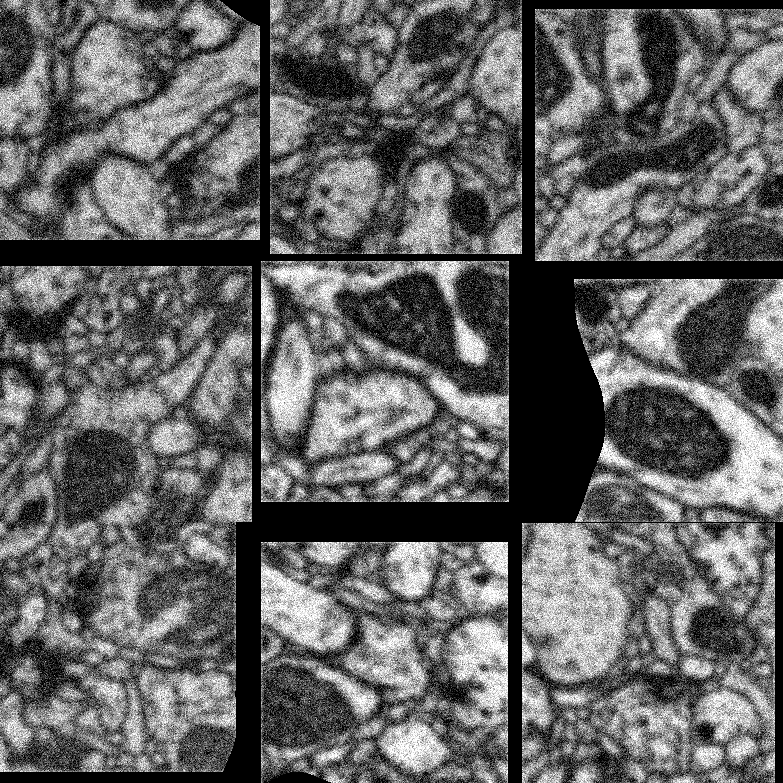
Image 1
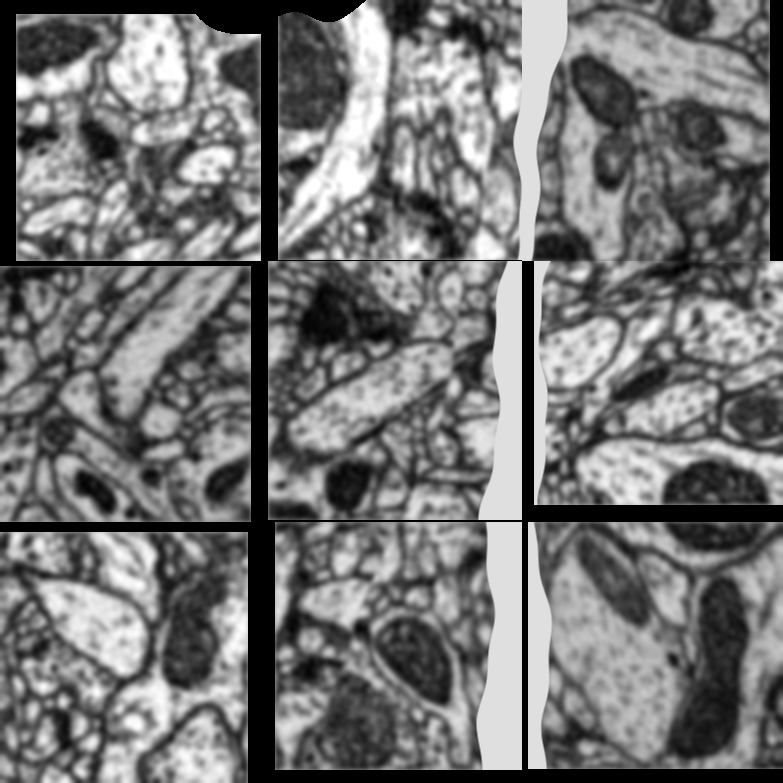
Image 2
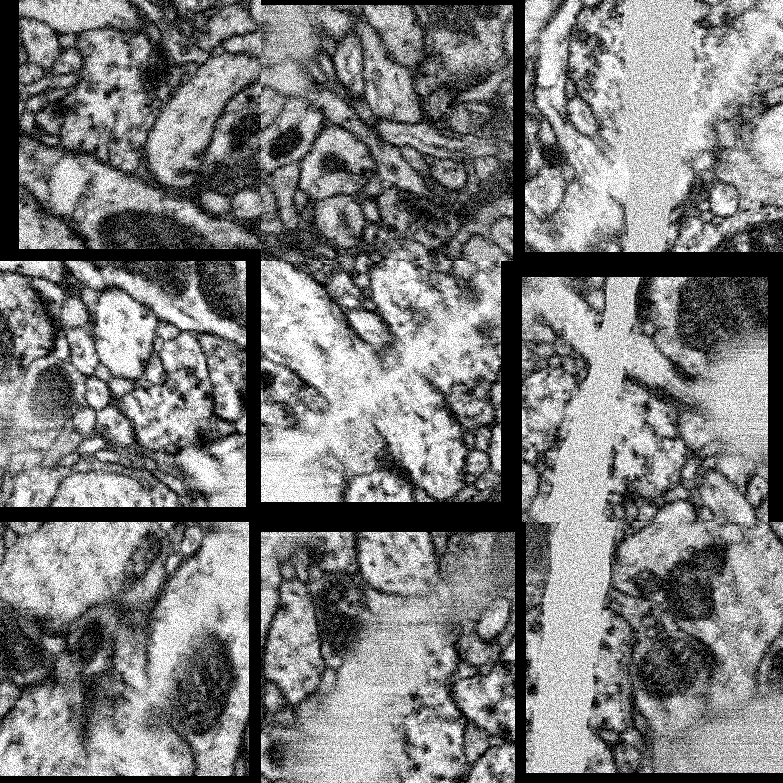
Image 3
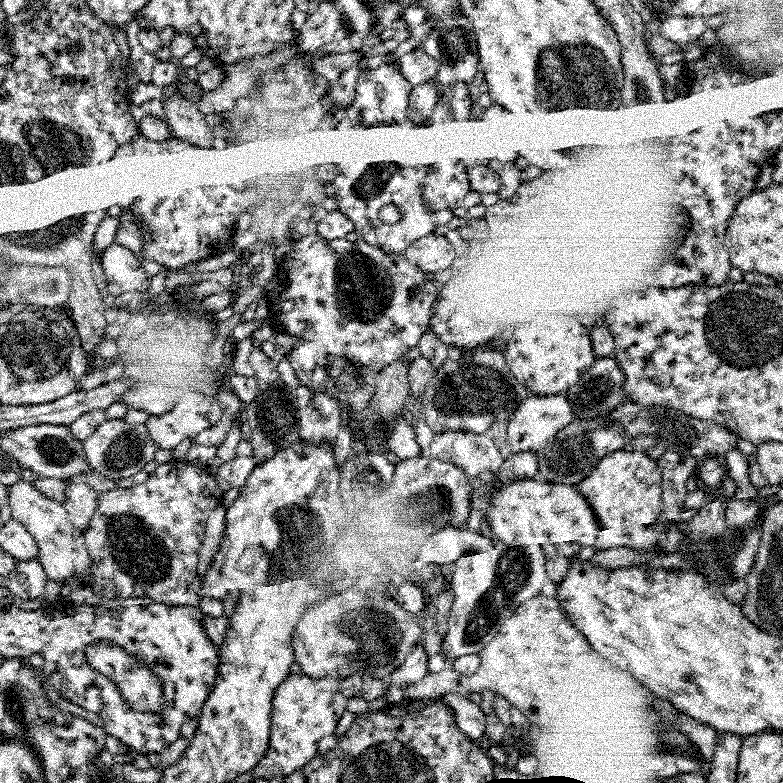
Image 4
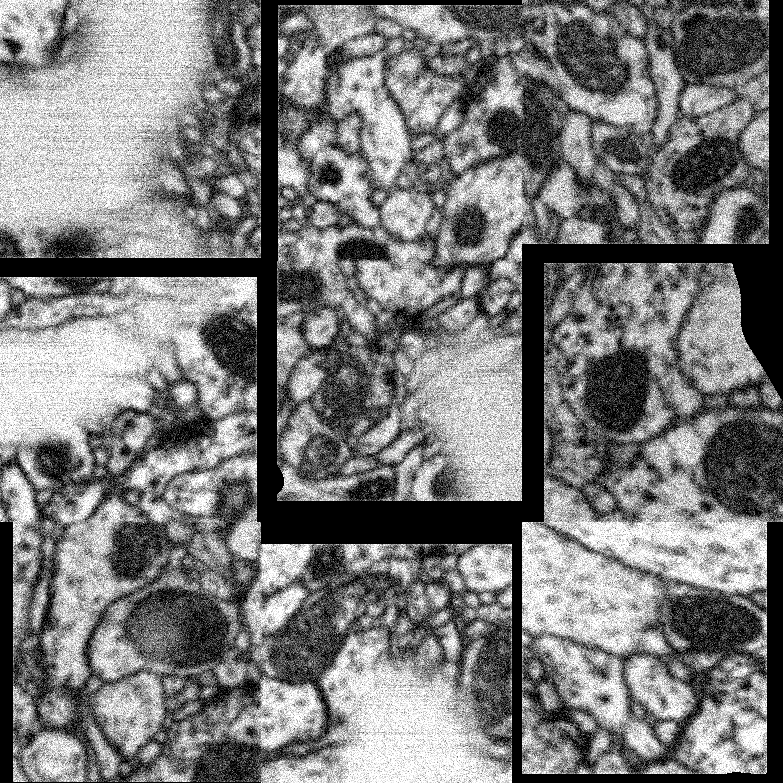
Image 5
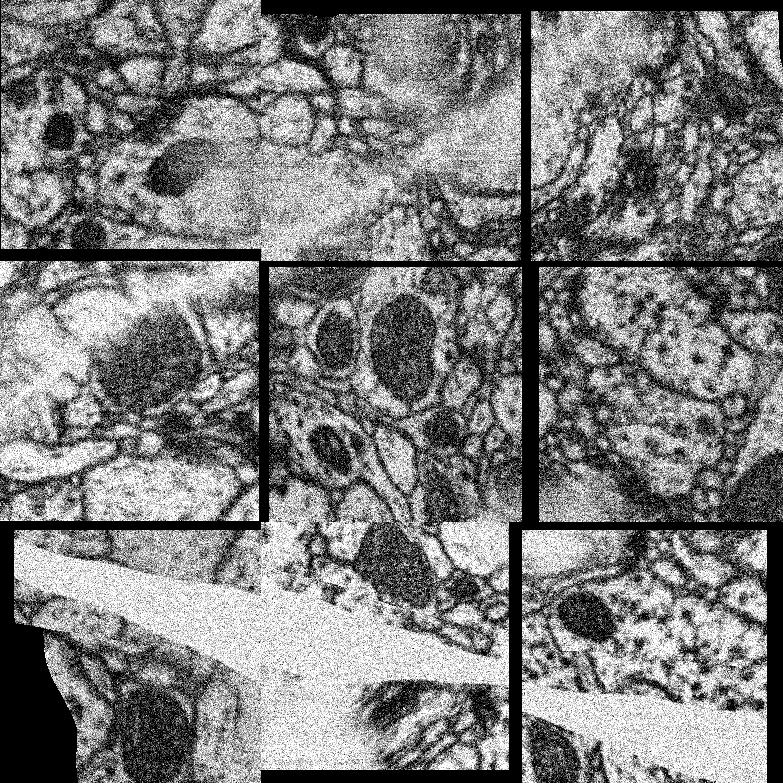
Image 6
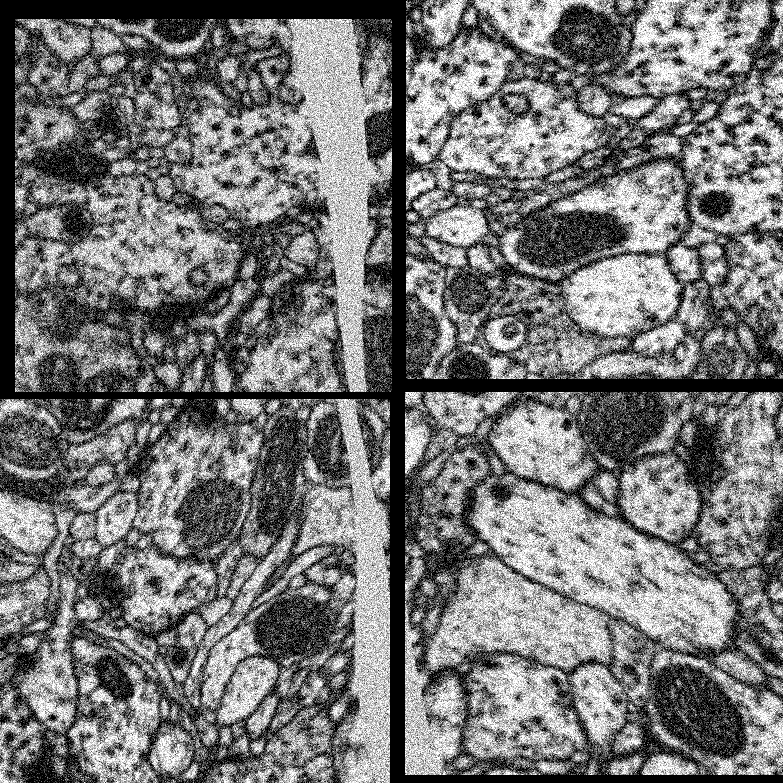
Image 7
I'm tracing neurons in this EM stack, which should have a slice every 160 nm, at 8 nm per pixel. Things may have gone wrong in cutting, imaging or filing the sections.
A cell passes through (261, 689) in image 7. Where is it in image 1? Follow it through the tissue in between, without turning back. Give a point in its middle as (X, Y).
(109, 74)

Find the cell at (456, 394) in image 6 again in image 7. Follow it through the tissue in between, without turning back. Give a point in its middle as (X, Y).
(387, 250)

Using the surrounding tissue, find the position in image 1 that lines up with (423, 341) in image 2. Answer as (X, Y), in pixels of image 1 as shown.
(301, 472)

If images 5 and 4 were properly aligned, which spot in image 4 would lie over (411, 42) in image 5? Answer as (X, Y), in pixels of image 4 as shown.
(487, 83)

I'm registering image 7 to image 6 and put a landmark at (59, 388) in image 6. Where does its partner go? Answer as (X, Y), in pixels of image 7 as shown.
(289, 699)

